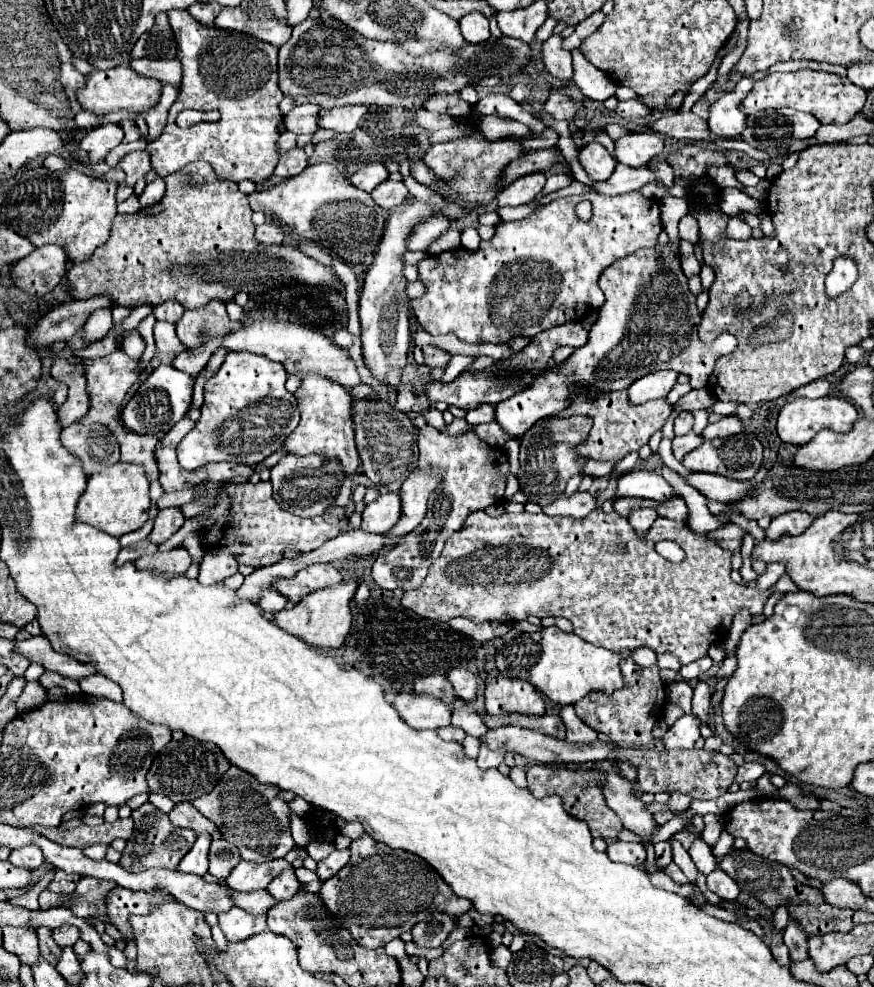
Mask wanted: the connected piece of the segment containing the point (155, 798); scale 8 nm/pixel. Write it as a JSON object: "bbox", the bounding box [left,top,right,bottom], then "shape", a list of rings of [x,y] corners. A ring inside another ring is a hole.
{"bbox":[148,792,174,814],"shape":[[[150,792],[148,796],[150,796],[150,802],[152,802],[158,810],[162,810],[162,812],[166,812],[166,814],[174,808],[174,802],[172,802],[170,798],[162,796],[162,794],[152,794],[152,792]]]}

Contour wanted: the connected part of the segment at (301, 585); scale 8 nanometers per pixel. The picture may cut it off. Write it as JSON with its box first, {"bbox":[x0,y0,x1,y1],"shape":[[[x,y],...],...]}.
{"bbox":[274,564,342,604],"shape":[[[310,564],[298,570],[292,578],[278,578],[274,590],[286,596],[292,604],[298,604],[302,596],[320,590],[322,586],[332,586],[342,580],[342,574],[332,564]]]}

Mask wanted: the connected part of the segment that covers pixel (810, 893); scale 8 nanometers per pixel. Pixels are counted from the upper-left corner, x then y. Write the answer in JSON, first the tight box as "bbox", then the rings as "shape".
{"bbox":[718,848,854,936],"shape":[[[732,848],[718,864],[730,878],[734,878],[738,882],[742,892],[754,894],[754,898],[758,898],[764,906],[770,906],[772,910],[776,906],[788,906],[790,918],[798,920],[808,936],[826,934],[826,932],[848,932],[854,926],[852,924],[852,910],[848,910],[848,908],[840,910],[840,908],[828,906],[818,890],[804,886],[804,884],[798,884],[784,864],[766,860],[766,858],[750,852],[748,848],[744,848],[744,850]]]}

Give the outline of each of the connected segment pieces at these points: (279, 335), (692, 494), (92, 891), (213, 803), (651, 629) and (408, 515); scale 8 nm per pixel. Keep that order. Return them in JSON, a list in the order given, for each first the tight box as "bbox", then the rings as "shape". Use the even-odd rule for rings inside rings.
[{"bbox":[222,320,360,388],"shape":[[[254,320],[254,322],[244,322],[240,324],[238,330],[226,334],[222,338],[222,346],[228,352],[240,352],[240,350],[248,350],[254,354],[264,354],[272,360],[278,360],[284,364],[288,374],[298,374],[300,378],[304,378],[306,374],[322,374],[346,388],[352,388],[356,384],[360,384],[360,372],[356,362],[350,358],[346,348],[340,348],[336,342],[332,342],[330,338],[326,338],[324,334],[320,334],[314,328],[302,326],[302,324],[292,324],[292,322],[268,322],[268,320]]]},{"bbox":[662,466,726,532],"shape":[[[662,466],[662,476],[678,490],[678,494],[684,498],[686,506],[688,506],[688,522],[692,526],[692,530],[700,530],[700,532],[712,532],[722,528],[726,522],[720,522],[704,504],[704,496],[692,488],[680,474],[676,474],[674,470],[670,470],[668,466]]]},{"bbox":[38,876,137,960],"shape":[[[82,876],[72,894],[54,894],[50,890],[44,890],[38,900],[40,900],[42,910],[56,908],[56,906],[62,906],[62,904],[70,904],[68,908],[74,914],[88,914],[92,918],[102,920],[104,926],[106,926],[106,934],[110,934],[115,941],[125,940],[124,953],[128,960],[135,960],[137,949],[134,942],[122,936],[122,932],[110,922],[108,912],[106,912],[106,896],[112,888],[114,888],[114,882],[110,882],[110,880]]]},{"bbox":[192,766,296,863],"shape":[[[230,766],[228,772],[214,786],[214,790],[210,794],[204,794],[204,796],[192,800],[192,804],[196,810],[200,810],[208,820],[212,820],[218,826],[224,840],[232,842],[240,850],[243,860],[262,863],[268,862],[270,858],[282,858],[296,846],[294,838],[290,834],[290,806],[288,806],[288,802],[284,802],[278,796],[278,792],[280,792],[278,786],[262,784],[252,774],[248,774],[236,766]]]},{"bbox":[402,510,772,664],"shape":[[[478,510],[478,512],[472,512],[466,522],[464,522],[464,528],[458,530],[458,534],[452,534],[448,540],[446,540],[446,546],[440,554],[440,558],[430,566],[430,572],[426,576],[426,580],[422,582],[420,588],[416,590],[406,590],[404,596],[402,596],[402,604],[406,608],[410,608],[412,612],[416,612],[418,616],[424,616],[424,618],[430,618],[430,620],[444,620],[448,622],[450,618],[456,618],[456,616],[464,616],[472,622],[506,622],[506,624],[514,624],[514,622],[520,622],[520,620],[526,620],[526,616],[534,614],[538,618],[544,618],[544,616],[564,616],[572,622],[574,626],[574,634],[578,634],[580,638],[584,638],[586,642],[592,642],[596,646],[602,646],[602,648],[608,648],[608,650],[614,650],[614,652],[624,652],[624,650],[634,650],[634,648],[640,648],[640,646],[646,646],[650,650],[654,650],[656,654],[674,654],[680,664],[690,664],[698,658],[704,658],[708,654],[708,648],[712,644],[718,644],[726,638],[730,626],[732,626],[732,618],[736,616],[736,612],[742,612],[742,610],[748,610],[752,616],[758,616],[762,614],[764,610],[764,604],[766,600],[770,598],[772,594],[772,588],[768,590],[748,590],[746,586],[742,584],[736,584],[732,578],[730,578],[730,572],[732,572],[732,552],[730,550],[724,550],[718,542],[710,540],[706,534],[698,534],[698,532],[692,532],[690,526],[686,522],[676,522],[676,520],[668,520],[668,518],[656,518],[656,522],[652,524],[652,528],[648,530],[648,534],[642,538],[638,536],[628,518],[616,514],[616,512],[610,512],[606,514],[604,510],[592,510],[586,518],[570,518],[570,516],[546,516],[546,514],[528,514],[528,512],[522,512],[522,514],[510,514],[510,512],[504,512],[502,516],[488,516],[484,510]],[[658,540],[672,540],[676,542],[686,558],[680,562],[680,564],[672,564],[668,560],[664,560],[656,550],[654,550],[654,544]],[[502,546],[502,562],[460,562],[462,558],[474,554],[474,552],[486,552],[486,548],[500,548]]]},{"bbox":[388,470,442,534],"shape":[[[414,470],[404,480],[404,484],[400,488],[402,518],[398,520],[398,526],[394,526],[394,530],[390,530],[388,534],[408,534],[408,532],[412,532],[422,522],[422,518],[426,516],[428,498],[438,488],[440,482],[442,482],[440,472],[430,474],[430,472]]]}]

